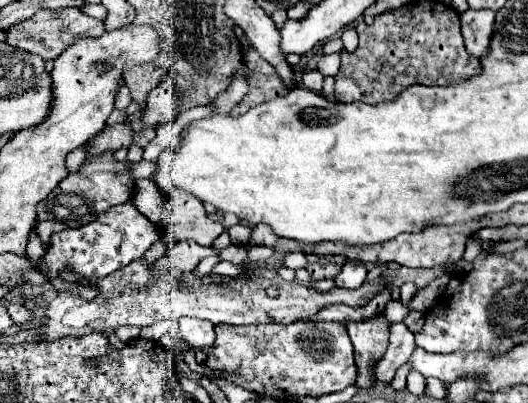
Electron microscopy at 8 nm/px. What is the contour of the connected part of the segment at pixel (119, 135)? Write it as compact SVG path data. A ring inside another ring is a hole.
M119 124L119 126L107 126L97 138L89 140L91 144L91 154L101 154L101 152L115 152L119 148L129 148L133 144L135 130L131 124Z

